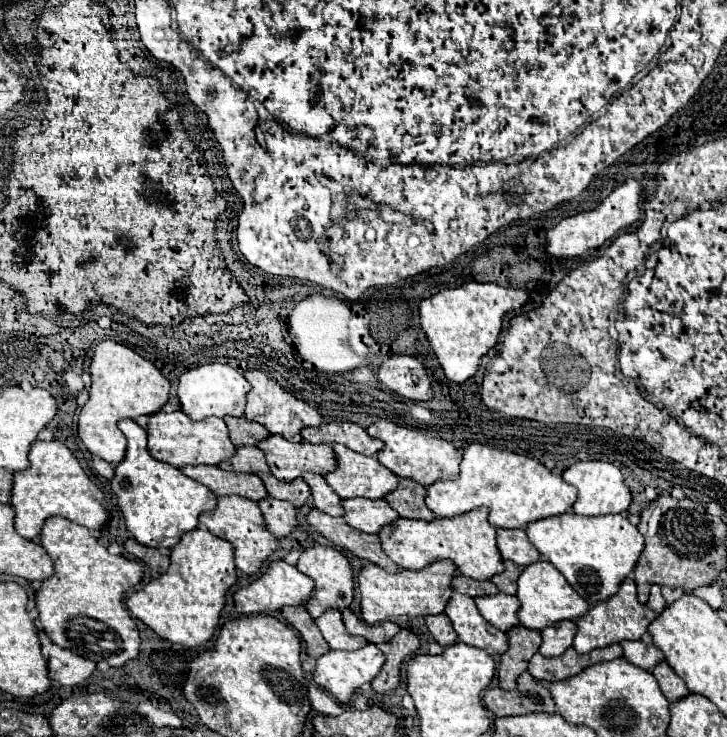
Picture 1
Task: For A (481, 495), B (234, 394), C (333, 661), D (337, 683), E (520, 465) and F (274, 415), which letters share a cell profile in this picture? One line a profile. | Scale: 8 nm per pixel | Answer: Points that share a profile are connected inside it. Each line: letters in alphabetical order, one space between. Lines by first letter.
A E
B
C D
F

